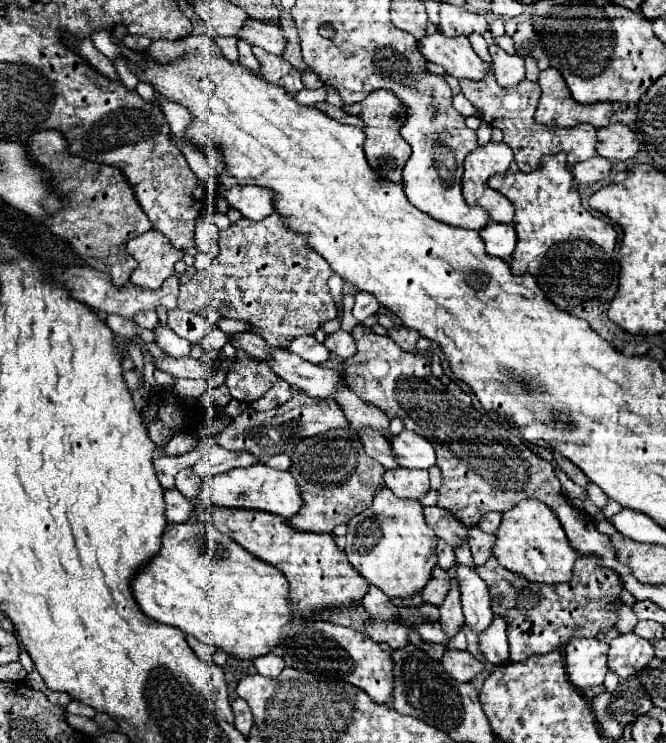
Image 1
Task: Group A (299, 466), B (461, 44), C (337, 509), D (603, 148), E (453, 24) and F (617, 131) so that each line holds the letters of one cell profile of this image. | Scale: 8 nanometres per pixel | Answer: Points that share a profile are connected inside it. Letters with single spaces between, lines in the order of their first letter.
A C
B
D F
E

